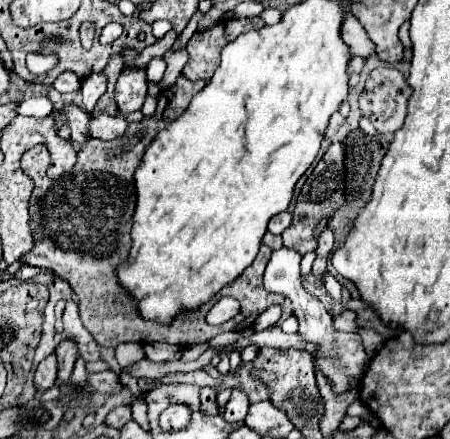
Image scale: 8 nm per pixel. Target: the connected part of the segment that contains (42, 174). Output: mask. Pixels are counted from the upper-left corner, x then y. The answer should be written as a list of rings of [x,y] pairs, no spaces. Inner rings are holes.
[[[145,131],[143,137],[135,147],[129,149],[127,155],[111,155],[113,149],[125,147],[127,137],[121,141],[103,141],[103,139],[91,139],[85,147],[77,151],[77,163],[71,173],[59,179],[47,177],[47,147],[31,147],[21,157],[21,169],[35,181],[35,189],[31,195],[31,231],[35,239],[35,247],[23,257],[27,265],[39,267],[39,269],[51,269],[55,275],[69,281],[71,289],[75,291],[79,299],[79,313],[83,325],[89,329],[89,333],[95,337],[99,345],[105,347],[117,347],[125,341],[139,341],[139,343],[151,343],[151,339],[159,339],[163,343],[179,345],[179,347],[193,347],[197,343],[205,343],[211,337],[223,333],[223,331],[239,331],[247,327],[249,319],[257,317],[261,311],[265,311],[269,305],[283,305],[285,297],[269,293],[263,287],[263,271],[271,255],[271,247],[261,243],[261,249],[255,257],[255,261],[229,285],[225,285],[217,297],[231,295],[241,303],[239,315],[229,319],[223,325],[209,325],[205,321],[205,313],[209,311],[209,305],[217,299],[203,303],[197,311],[189,313],[185,321],[181,317],[171,319],[169,323],[155,323],[141,319],[139,311],[127,309],[127,311],[115,311],[115,299],[117,295],[125,299],[125,293],[119,289],[117,279],[117,267],[125,263],[129,257],[131,247],[131,221],[133,211],[137,205],[137,193],[135,193],[135,179],[133,173],[141,165],[143,151],[149,147],[149,143],[155,139],[157,133]]]

